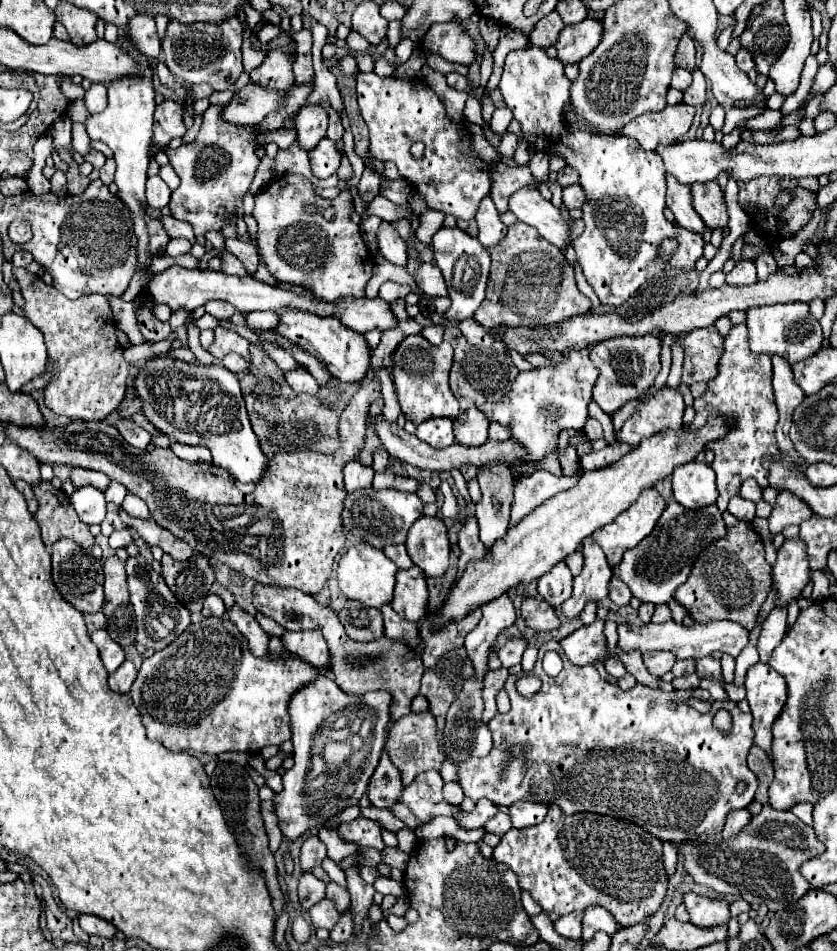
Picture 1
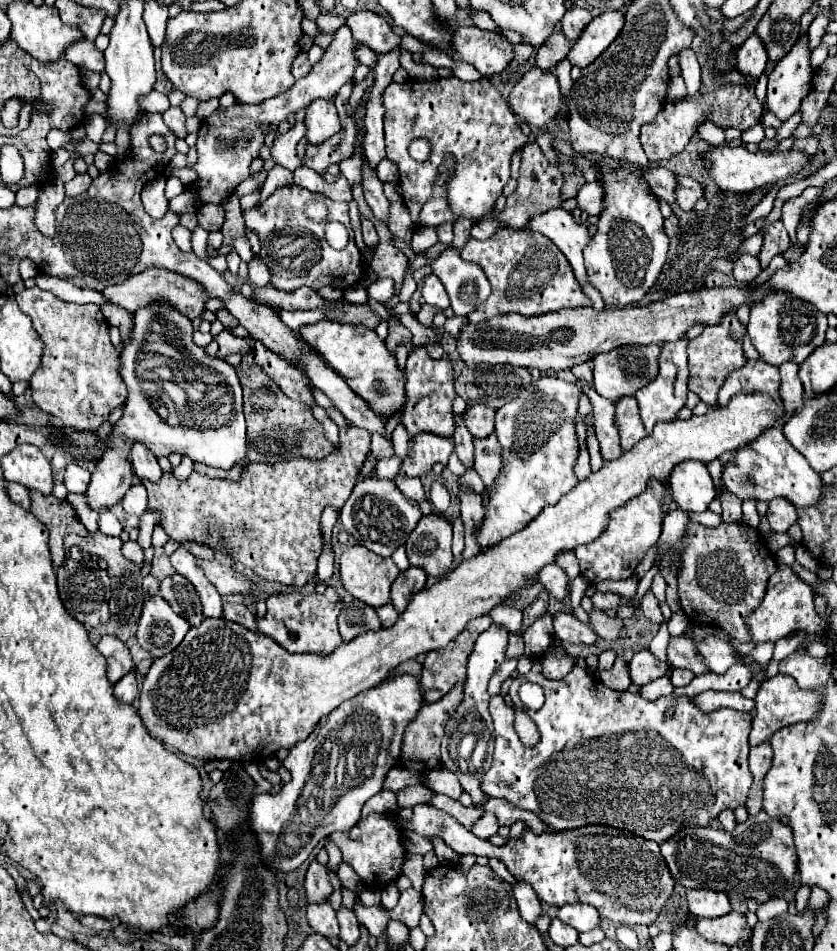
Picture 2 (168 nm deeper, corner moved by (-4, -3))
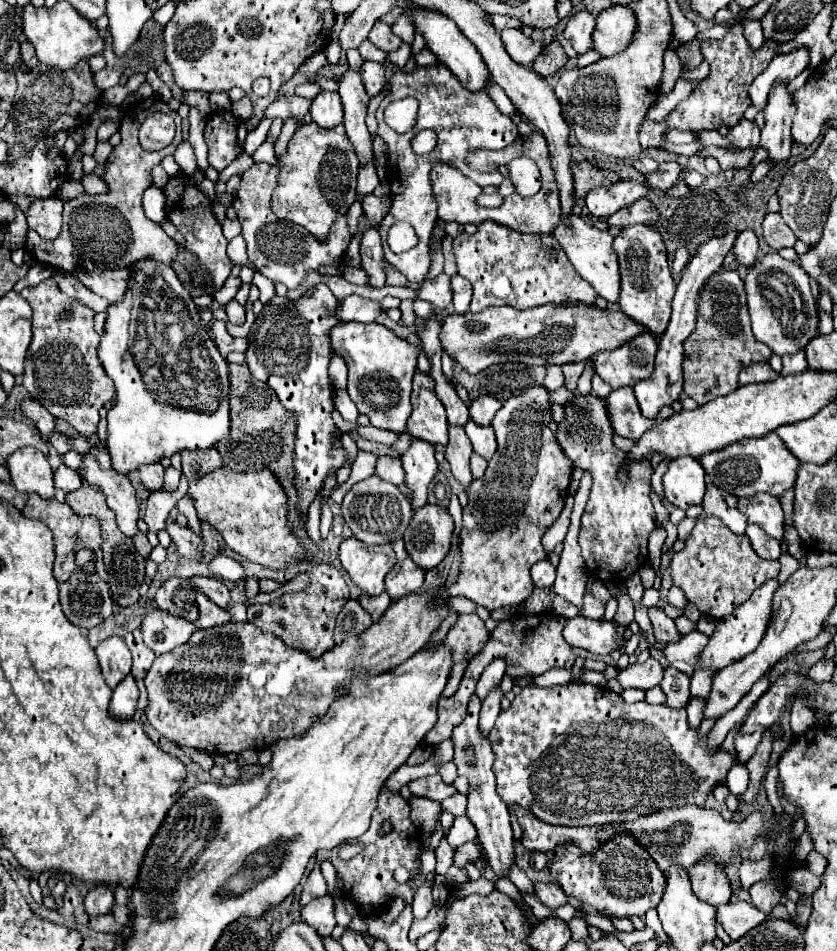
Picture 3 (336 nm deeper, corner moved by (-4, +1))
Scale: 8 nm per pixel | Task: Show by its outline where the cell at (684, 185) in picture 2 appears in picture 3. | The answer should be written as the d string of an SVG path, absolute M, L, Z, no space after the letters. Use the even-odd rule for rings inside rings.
M663 162L659 164L657 172L647 176L647 182L661 192L669 192L679 180L679 174L681 174L681 166L677 162Z

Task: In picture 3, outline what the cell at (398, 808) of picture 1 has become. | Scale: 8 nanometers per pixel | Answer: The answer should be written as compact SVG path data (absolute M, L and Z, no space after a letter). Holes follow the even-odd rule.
M467 842L467 844L459 846L459 848L455 848L455 856L453 856L453 860L455 860L455 866L463 868L463 866L467 866L469 862L481 860L481 856L483 856L481 844L477 844L477 842Z

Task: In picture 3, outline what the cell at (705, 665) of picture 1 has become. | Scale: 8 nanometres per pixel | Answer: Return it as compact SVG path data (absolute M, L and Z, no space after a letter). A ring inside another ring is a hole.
M649 608L649 618L653 624L653 632L655 632L655 640L659 644L673 644L681 640L681 632L675 628L675 622L659 608Z

